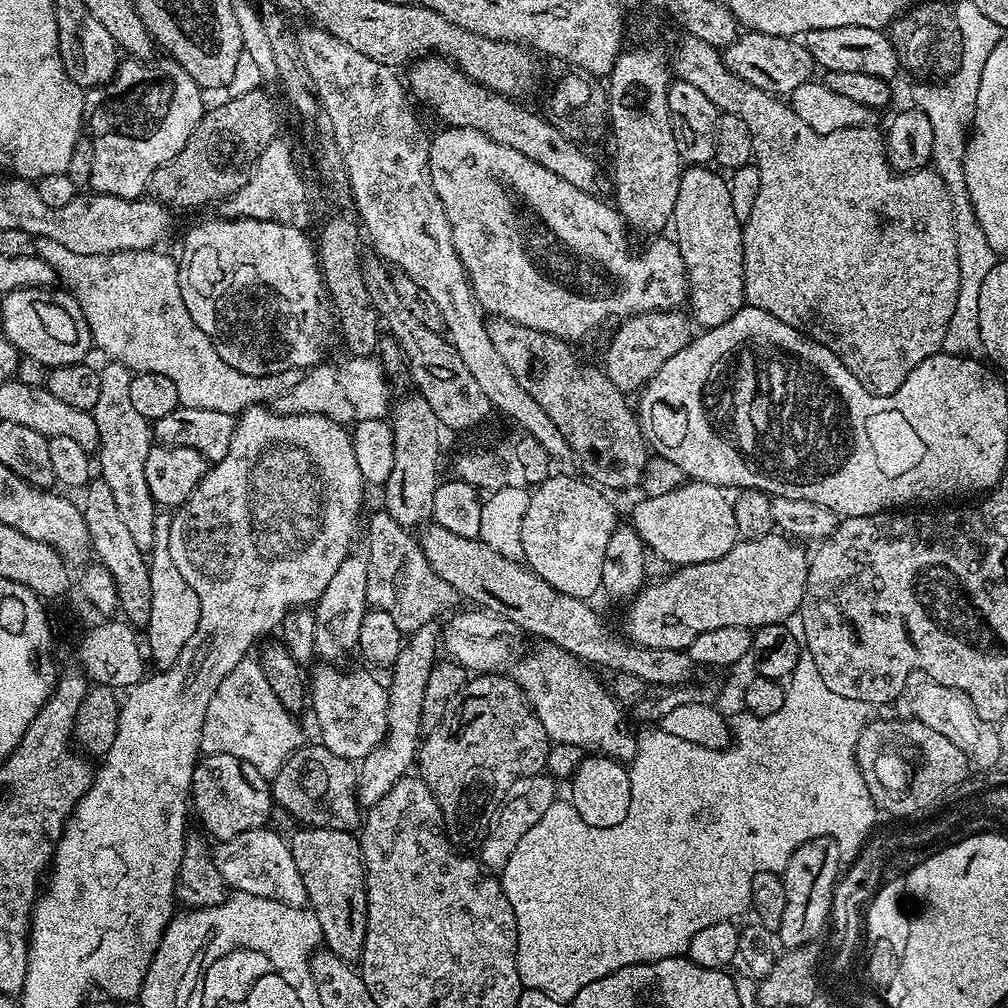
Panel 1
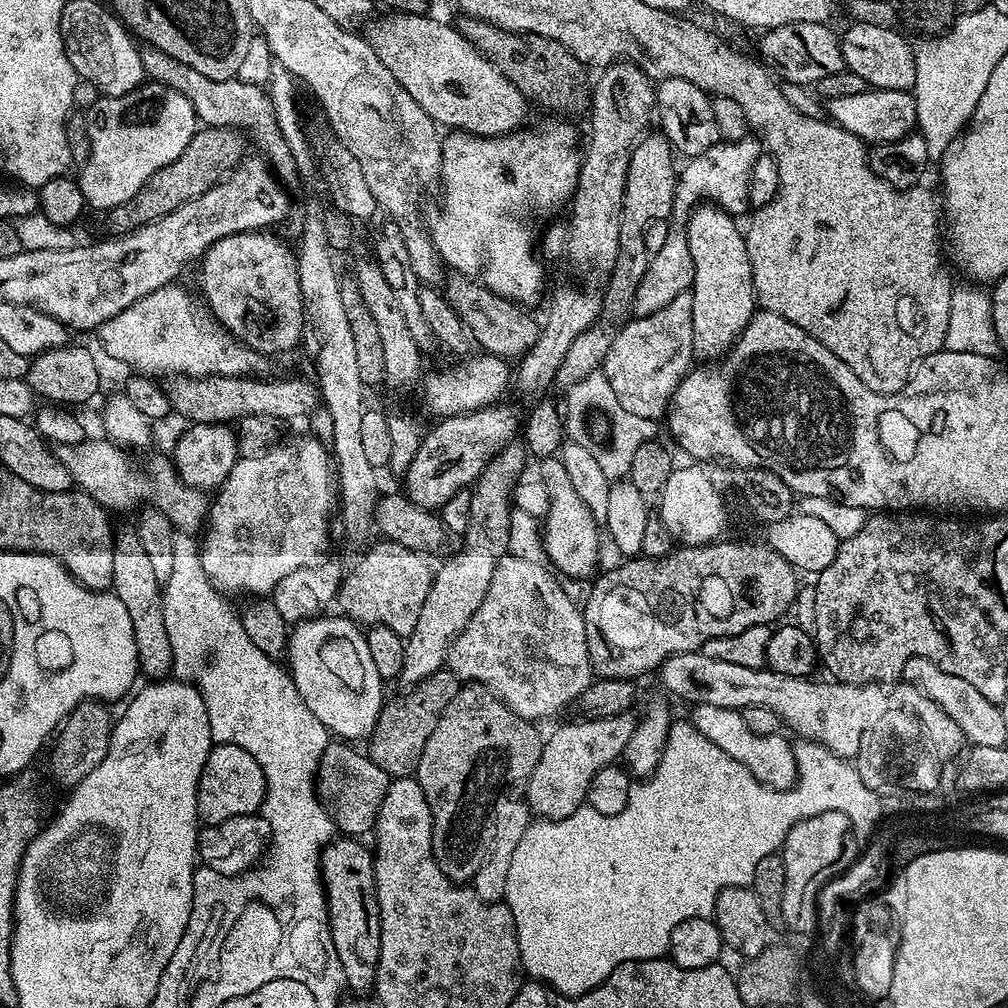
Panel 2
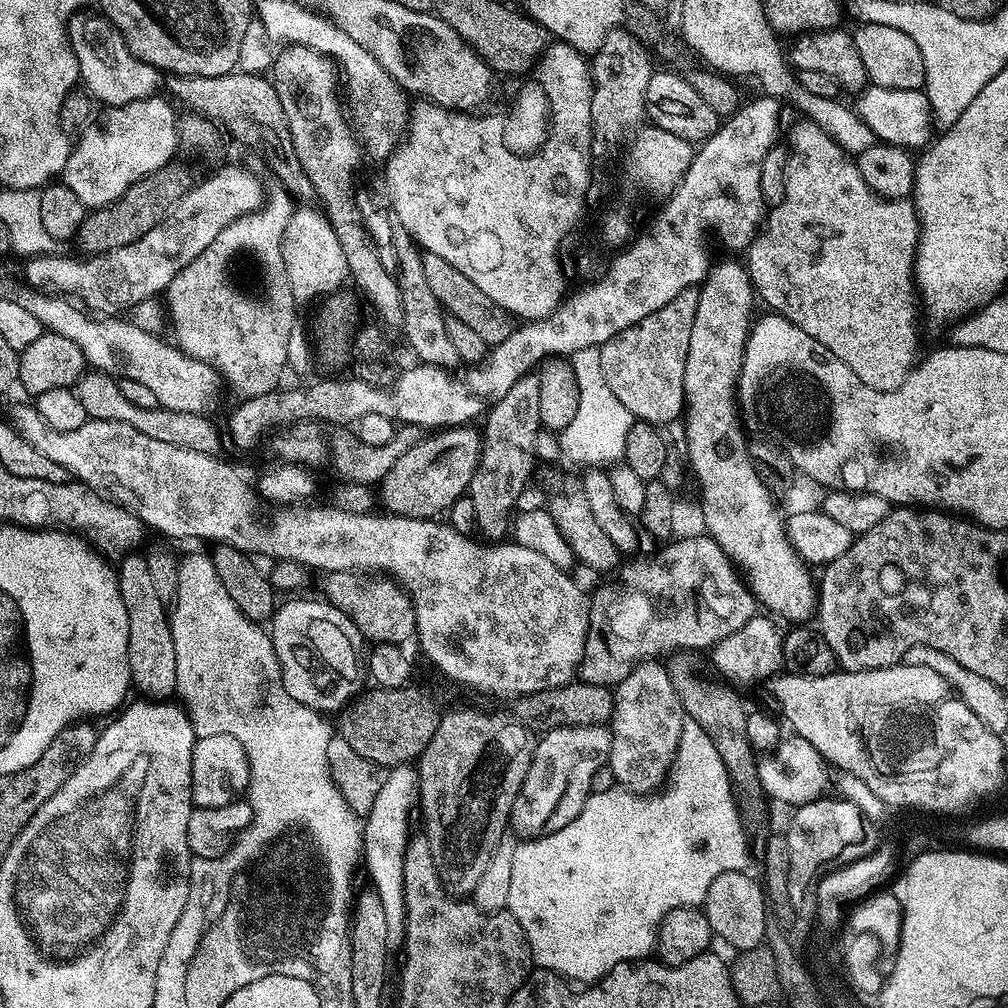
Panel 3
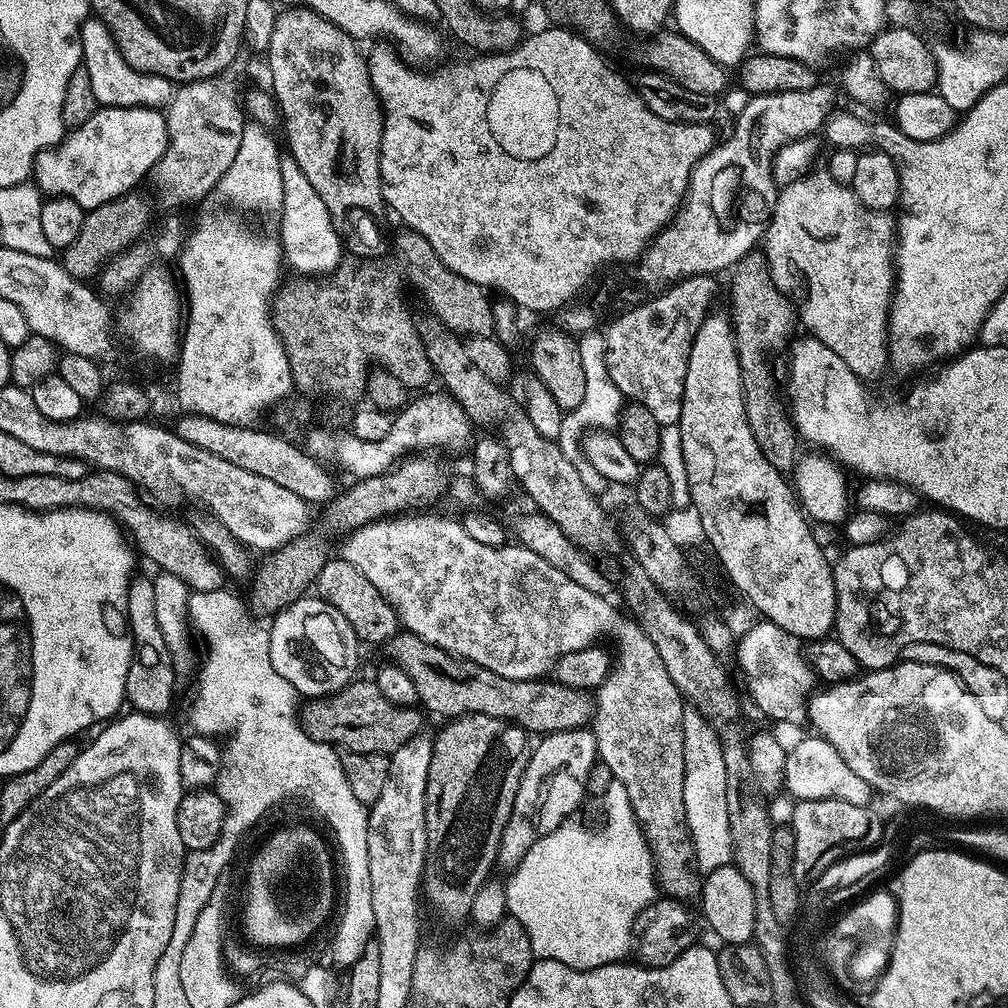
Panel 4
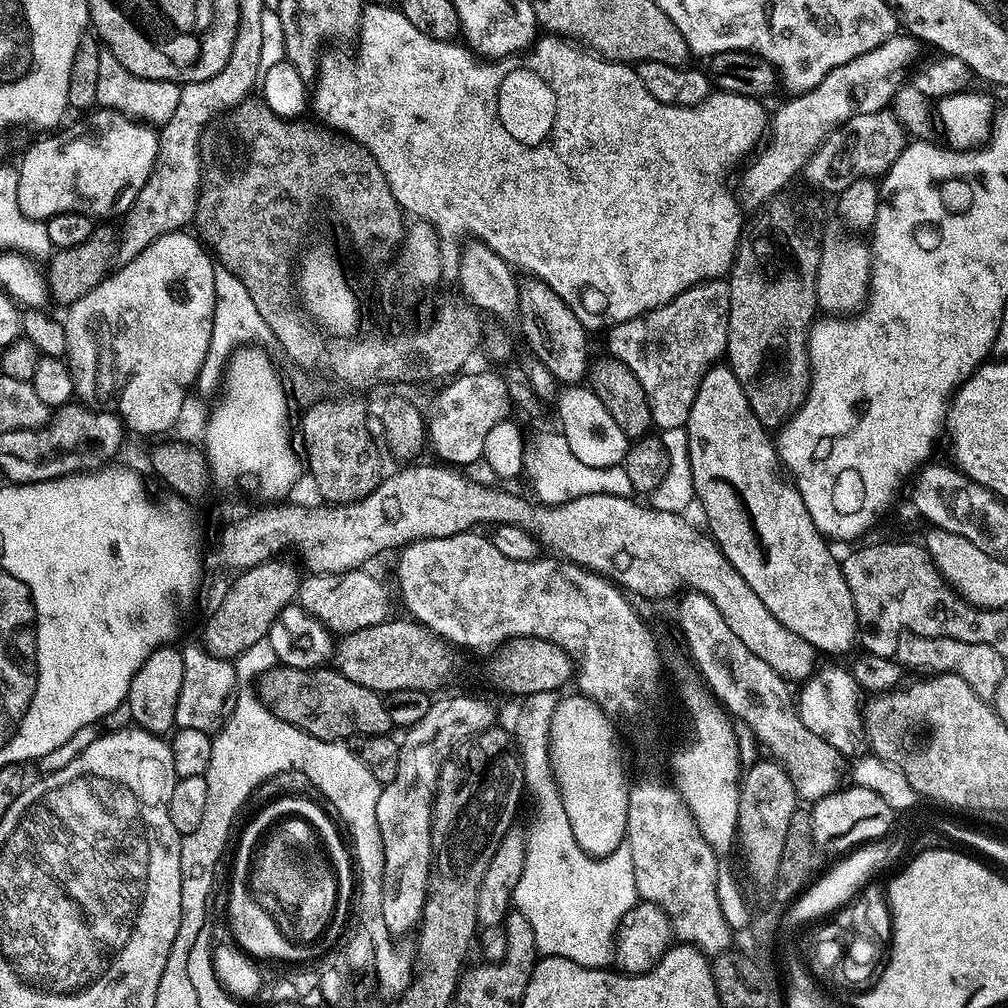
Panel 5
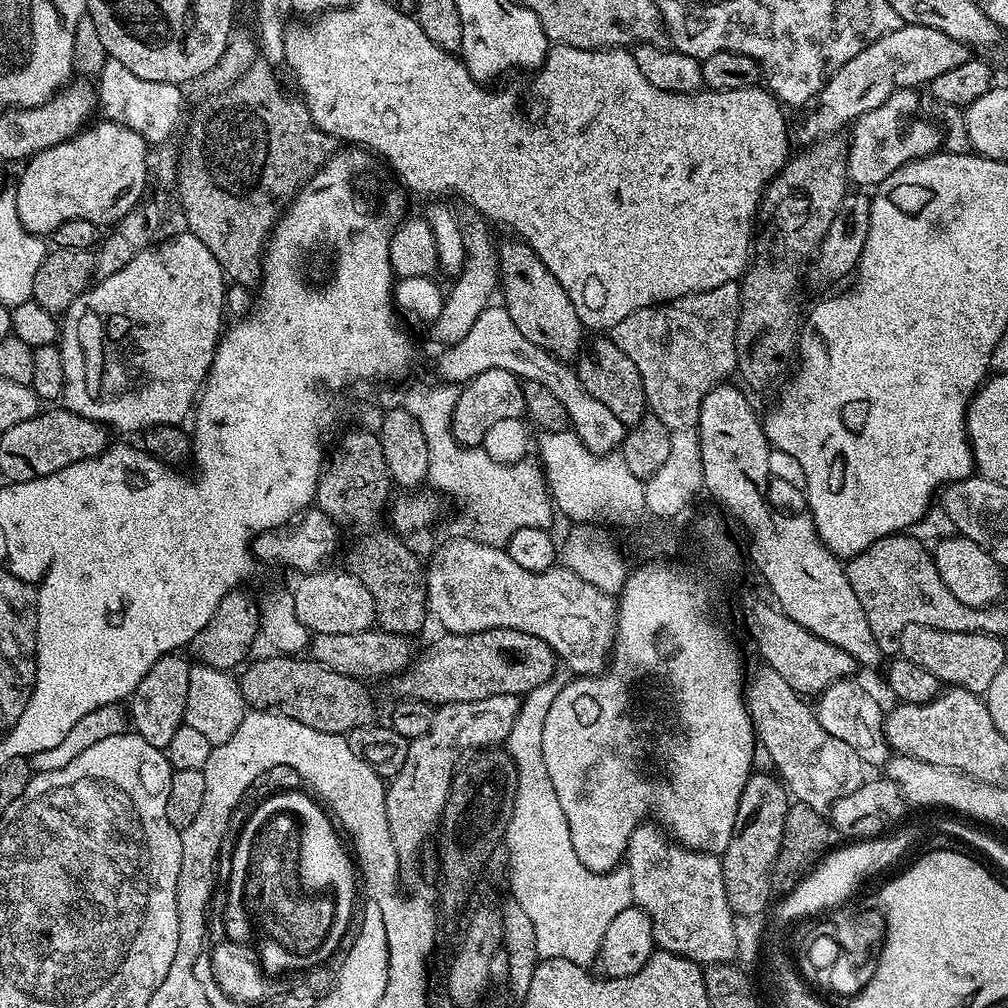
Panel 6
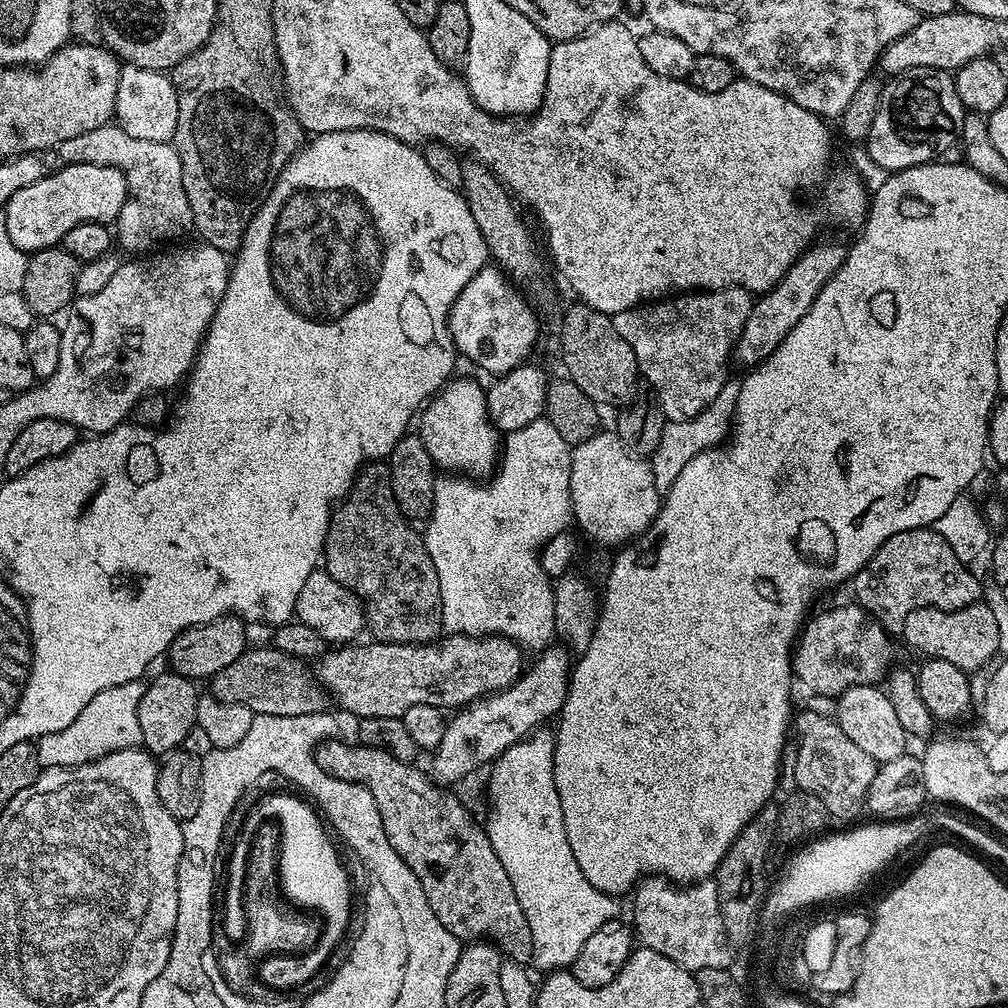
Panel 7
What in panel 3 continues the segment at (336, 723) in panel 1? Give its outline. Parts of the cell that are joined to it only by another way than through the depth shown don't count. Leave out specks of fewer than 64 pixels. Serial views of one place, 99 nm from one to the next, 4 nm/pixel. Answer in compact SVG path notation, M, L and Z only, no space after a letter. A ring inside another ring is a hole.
M320 598L288 600L285 604L283 601L270 621L270 635L290 698L310 706L315 712L339 713L365 687L364 635L334 605Z

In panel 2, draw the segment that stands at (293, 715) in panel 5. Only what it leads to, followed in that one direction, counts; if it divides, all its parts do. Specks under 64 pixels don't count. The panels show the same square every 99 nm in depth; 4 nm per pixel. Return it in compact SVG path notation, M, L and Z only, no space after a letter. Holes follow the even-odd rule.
M441 670L430 674L421 684L415 685L401 700L389 699L380 709L380 717L367 737L366 754L390 778L412 776L418 766L418 758L422 758L422 749L430 734L434 734L434 726L438 726L438 718L442 718L442 710L450 706L450 698L458 694L462 681L455 672Z

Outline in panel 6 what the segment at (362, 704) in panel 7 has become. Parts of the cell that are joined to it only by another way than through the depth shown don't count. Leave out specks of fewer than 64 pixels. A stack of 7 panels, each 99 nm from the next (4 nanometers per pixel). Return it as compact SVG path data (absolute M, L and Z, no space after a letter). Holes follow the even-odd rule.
M495 628L485 632L454 632L441 635L437 644L432 644L424 653L417 655L412 663L391 681L392 688L400 698L421 700L433 706L453 704L454 702L478 702L482 698L495 696L523 697L530 690L542 686L552 677L556 670L558 657L556 651L542 638L534 638L534 634L526 634L513 628Z

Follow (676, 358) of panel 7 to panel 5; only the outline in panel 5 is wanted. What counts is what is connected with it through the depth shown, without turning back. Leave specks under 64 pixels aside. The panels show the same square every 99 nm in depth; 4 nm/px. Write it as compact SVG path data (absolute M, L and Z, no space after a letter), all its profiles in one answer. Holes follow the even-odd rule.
M727 279L706 280L696 284L682 294L678 294L670 302L658 306L641 316L630 318L626 322L616 324L607 329L608 348L611 359L620 360L642 382L642 390L646 390L646 398L652 407L652 423L657 429L687 425L690 418L690 406L694 406L694 394L704 373L725 355L728 350L728 297Z

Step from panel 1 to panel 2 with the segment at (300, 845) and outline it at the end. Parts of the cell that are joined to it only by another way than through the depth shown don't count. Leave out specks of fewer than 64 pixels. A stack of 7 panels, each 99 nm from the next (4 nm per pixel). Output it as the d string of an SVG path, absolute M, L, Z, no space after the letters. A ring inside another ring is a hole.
M336 838L325 844L320 856L320 876L324 879L322 896L326 901L326 919L330 937L333 938L334 949L342 962L346 988L352 994L368 994L376 987L376 971L378 970L378 950L380 949L380 911L376 897L376 871L372 865L373 849L368 848L356 838Z

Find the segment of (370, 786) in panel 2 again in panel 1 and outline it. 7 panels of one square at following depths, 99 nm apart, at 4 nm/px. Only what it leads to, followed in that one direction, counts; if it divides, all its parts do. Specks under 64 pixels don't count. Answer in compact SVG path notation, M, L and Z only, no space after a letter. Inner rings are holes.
M305 743L297 748L275 776L271 777L272 799L279 807L281 804L294 819L301 820L301 825L355 833L362 824L357 765L334 754L323 743L315 743Z

